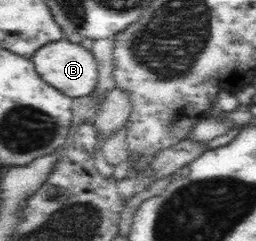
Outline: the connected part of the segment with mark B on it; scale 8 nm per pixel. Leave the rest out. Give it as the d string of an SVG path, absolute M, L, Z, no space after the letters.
M59 40L59 42L39 48L39 52L35 52L35 56L33 56L33 62L35 62L39 76L47 84L74 100L91 95L98 84L98 66L94 54L67 40Z

